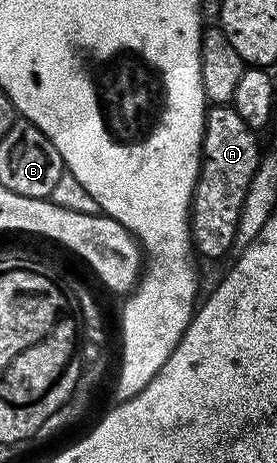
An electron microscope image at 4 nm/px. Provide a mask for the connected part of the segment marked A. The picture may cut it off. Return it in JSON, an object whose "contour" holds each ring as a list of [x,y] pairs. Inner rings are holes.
{"contour":[[[214,106],[207,111],[202,161],[194,199],[190,202],[190,238],[193,251],[199,257],[218,260],[234,248],[236,224],[242,220],[240,210],[244,206],[244,194],[248,194],[248,186],[258,169],[258,136],[232,106]]]}

